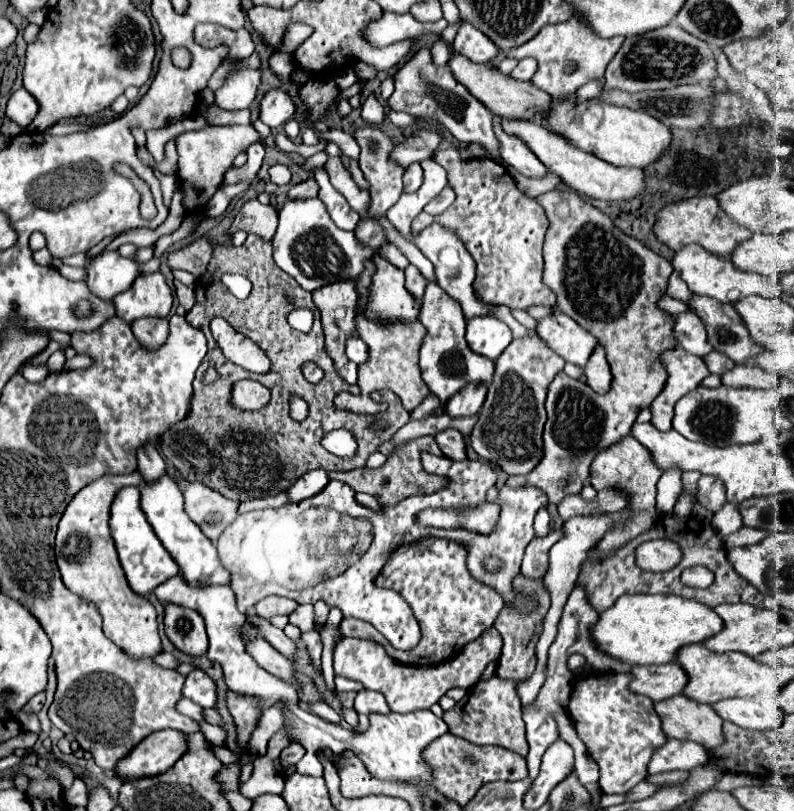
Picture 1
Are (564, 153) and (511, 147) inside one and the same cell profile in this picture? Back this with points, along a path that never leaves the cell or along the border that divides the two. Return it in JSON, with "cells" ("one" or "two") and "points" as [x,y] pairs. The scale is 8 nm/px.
{"cells":"two","points":[[502,119],[503,132],[506,132],[509,136],[519,137],[527,145],[527,148],[530,148],[531,152],[547,167],[548,173]]}

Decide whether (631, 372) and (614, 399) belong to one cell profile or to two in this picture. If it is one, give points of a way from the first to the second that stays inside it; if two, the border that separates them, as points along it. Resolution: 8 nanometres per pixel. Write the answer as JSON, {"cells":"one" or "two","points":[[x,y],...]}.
{"cells":"one","points":[[630,393]]}

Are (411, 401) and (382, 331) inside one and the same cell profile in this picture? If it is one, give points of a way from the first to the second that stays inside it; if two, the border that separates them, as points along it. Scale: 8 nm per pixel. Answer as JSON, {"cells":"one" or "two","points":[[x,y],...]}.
{"cells":"one","points":[[411,356]]}

